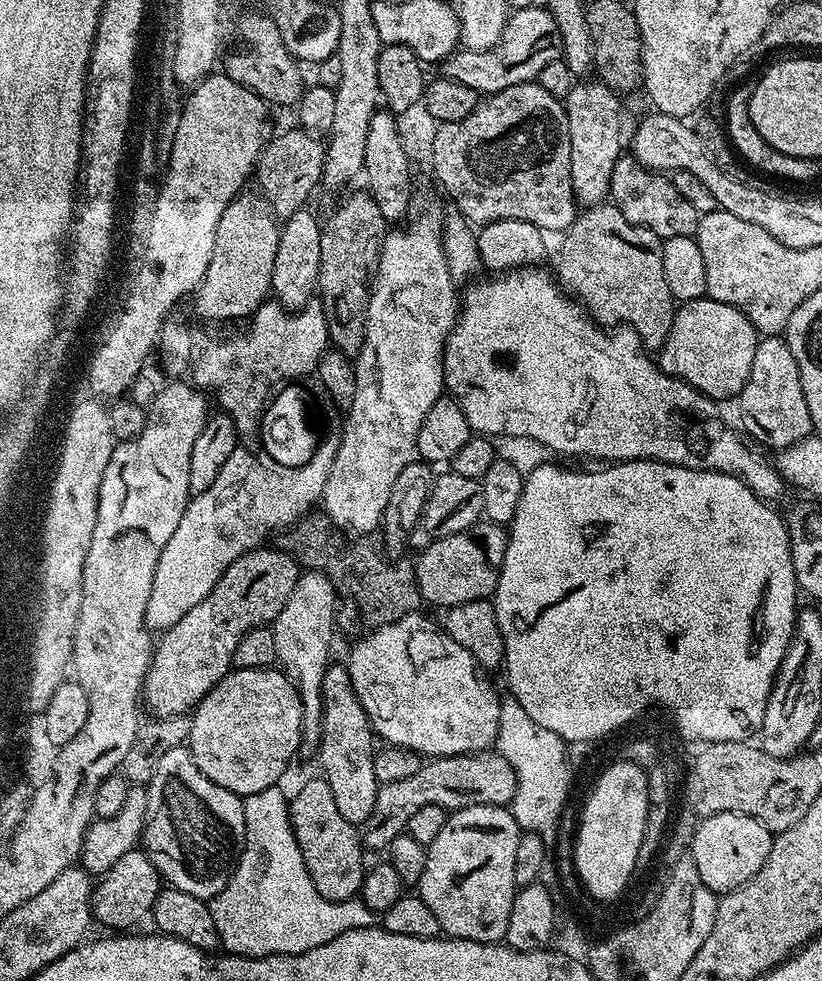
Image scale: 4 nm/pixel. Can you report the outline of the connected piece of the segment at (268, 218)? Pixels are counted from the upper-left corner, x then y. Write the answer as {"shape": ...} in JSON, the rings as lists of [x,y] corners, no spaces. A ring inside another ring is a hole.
{"shape":[[[241,194],[226,206],[218,222],[218,234],[214,234],[214,258],[194,293],[198,319],[243,321],[260,309],[272,291],[280,229],[277,217],[263,199]]]}

